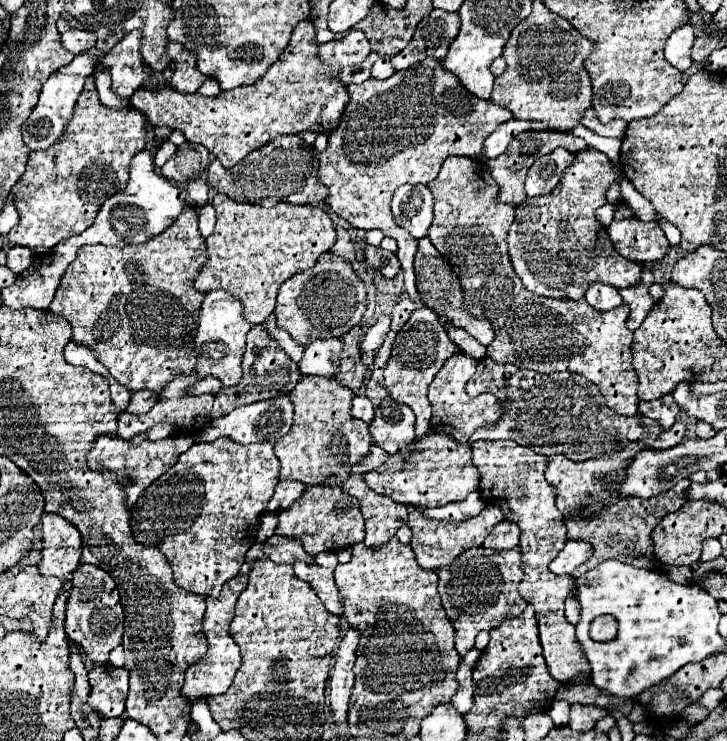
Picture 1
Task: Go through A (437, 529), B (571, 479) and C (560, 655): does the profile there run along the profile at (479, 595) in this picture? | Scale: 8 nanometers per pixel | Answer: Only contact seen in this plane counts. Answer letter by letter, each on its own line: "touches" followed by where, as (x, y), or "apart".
A: touches (457, 556)
B: apart
C: touches (521, 578)

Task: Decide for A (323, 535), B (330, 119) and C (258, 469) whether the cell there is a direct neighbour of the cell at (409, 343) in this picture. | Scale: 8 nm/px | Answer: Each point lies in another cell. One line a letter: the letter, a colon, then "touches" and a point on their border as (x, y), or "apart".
A: apart
B: apart
C: apart

